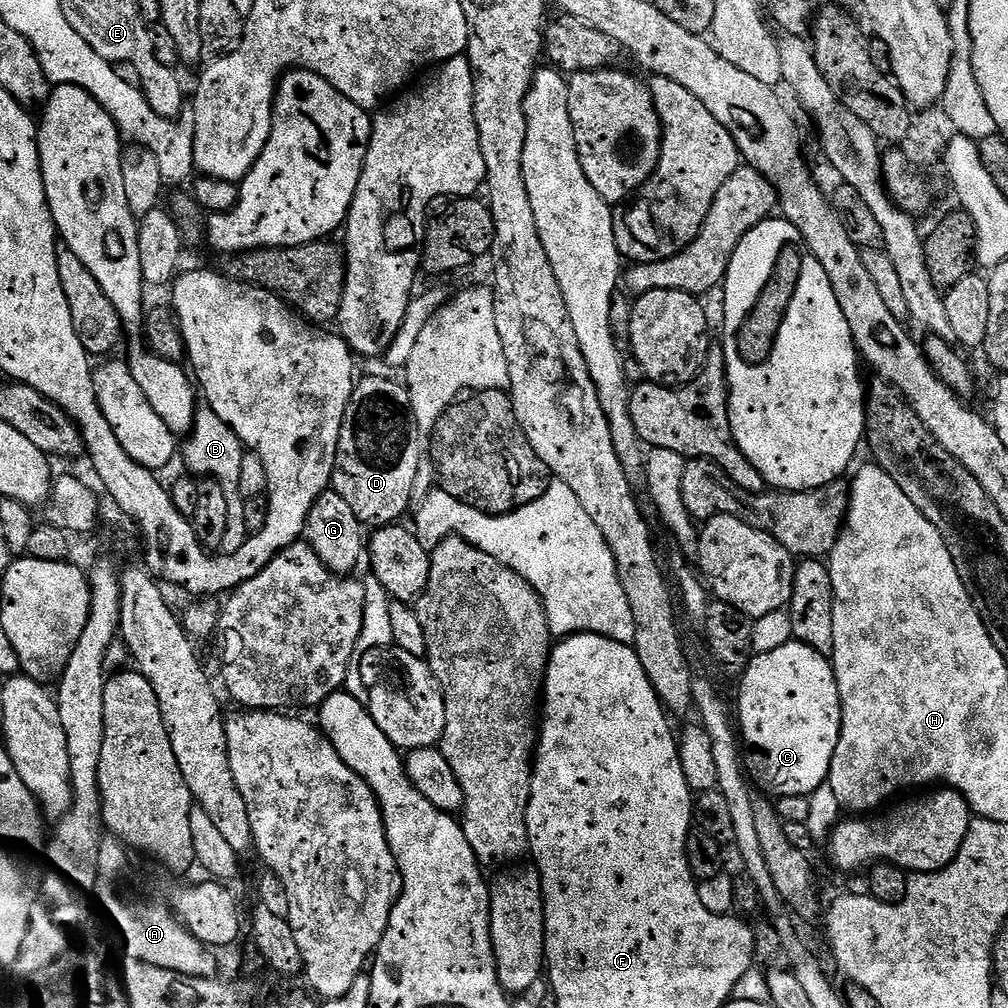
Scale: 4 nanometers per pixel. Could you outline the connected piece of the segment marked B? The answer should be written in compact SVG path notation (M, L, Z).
M207 406L197 407L196 420L192 424L192 431L188 433L182 444L184 464L189 473L196 478L211 478L226 494L226 511L230 513L230 526L226 530L226 538L222 538L222 549L231 554L242 550L242 546L250 535L246 526L246 510L244 509L244 495L240 492L242 478L242 458L245 454L244 443L234 434L234 430L214 410Z

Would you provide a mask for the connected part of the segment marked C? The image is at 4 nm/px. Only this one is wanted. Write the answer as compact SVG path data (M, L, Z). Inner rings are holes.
M793 638L786 646L778 646L778 650L753 655L747 670L739 677L738 684L738 732L742 737L742 752L746 757L746 772L751 783L764 791L761 793L776 798L790 794L811 797L812 792L823 789L828 779L830 762L834 758L834 746L838 746L842 718L838 682L831 659Z

